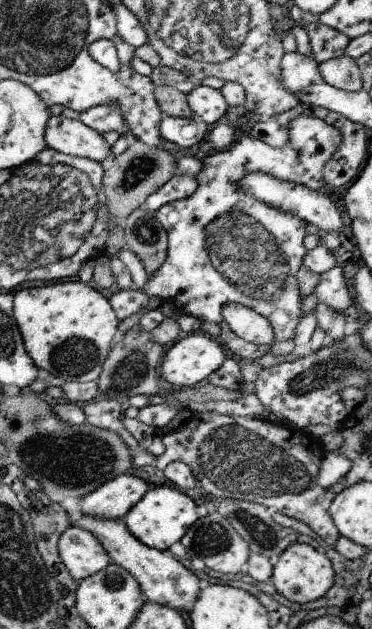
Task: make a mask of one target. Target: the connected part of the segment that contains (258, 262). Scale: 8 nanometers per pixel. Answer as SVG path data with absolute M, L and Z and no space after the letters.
M299 114L297 118L293 118L293 122L289 122L289 142L283 148L273 148L245 134L233 142L231 148L203 158L205 168L198 178L200 188L197 192L191 198L165 204L155 212L161 226L164 226L168 232L168 256L159 266L159 270L148 276L149 280L143 291L148 297L157 297L169 302L182 315L193 316L203 323L214 322L219 325L222 330L221 346L225 346L225 350L229 350L230 355L238 362L261 358L270 352L271 346L246 342L229 329L222 316L223 306L229 302L241 304L267 318L275 336L273 343L293 339L295 328L302 318L301 303L304 299L297 289L295 276L308 252L303 243L303 239L308 235L308 224L289 212L281 212L273 206L267 206L259 202L256 196L243 192L239 188L239 180L249 172L258 171L271 174L277 180L303 184L309 186L309 190L319 191L319 188L325 186L323 166L331 160L331 156L337 152L339 146L341 146L341 132L335 126L323 122L321 118Z

